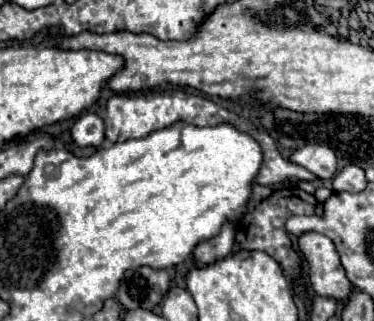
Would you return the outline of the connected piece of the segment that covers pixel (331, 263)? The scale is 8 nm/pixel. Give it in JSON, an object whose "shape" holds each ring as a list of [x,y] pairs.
{"shape":[[[318,232],[298,236],[298,248],[308,262],[308,280],[316,294],[346,300],[350,294],[350,280],[340,264],[340,256],[330,238]]]}

